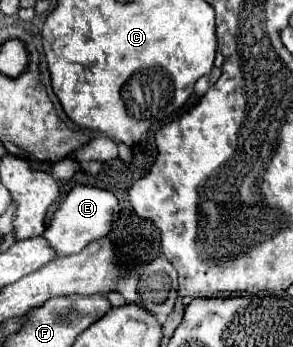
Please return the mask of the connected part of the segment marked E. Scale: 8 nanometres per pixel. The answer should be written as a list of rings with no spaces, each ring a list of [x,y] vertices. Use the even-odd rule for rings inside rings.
[[[76,186],[68,192],[68,196],[56,210],[52,222],[48,224],[48,228],[44,230],[42,236],[48,240],[50,248],[58,256],[78,254],[84,246],[88,246],[90,242],[94,242],[110,232],[110,222],[114,220],[116,212],[118,212],[118,200],[112,192],[100,190],[94,186]]]

